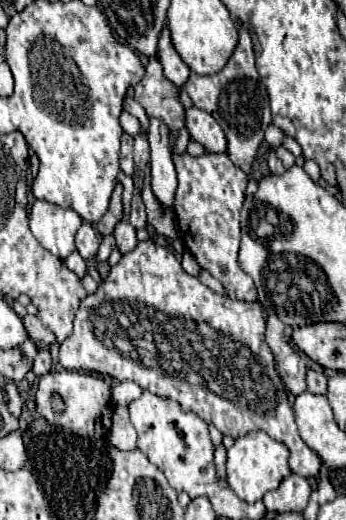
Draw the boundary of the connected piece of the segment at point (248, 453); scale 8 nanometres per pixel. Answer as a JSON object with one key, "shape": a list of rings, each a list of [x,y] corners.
{"shape":[[[250,432],[242,438],[234,440],[234,446],[228,450],[228,462],[226,462],[226,472],[228,472],[228,486],[236,492],[238,498],[254,504],[260,500],[266,492],[276,490],[278,484],[290,474],[288,468],[288,448],[276,440],[272,440],[266,432]]]}

